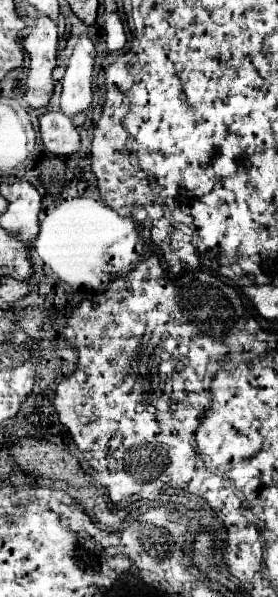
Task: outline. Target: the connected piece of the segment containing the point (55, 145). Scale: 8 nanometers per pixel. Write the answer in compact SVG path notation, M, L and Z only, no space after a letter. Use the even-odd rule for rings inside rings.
M48 111L46 115L38 117L38 123L40 123L42 141L50 155L66 157L66 155L78 153L80 133L74 127L70 117L56 113L56 111Z

